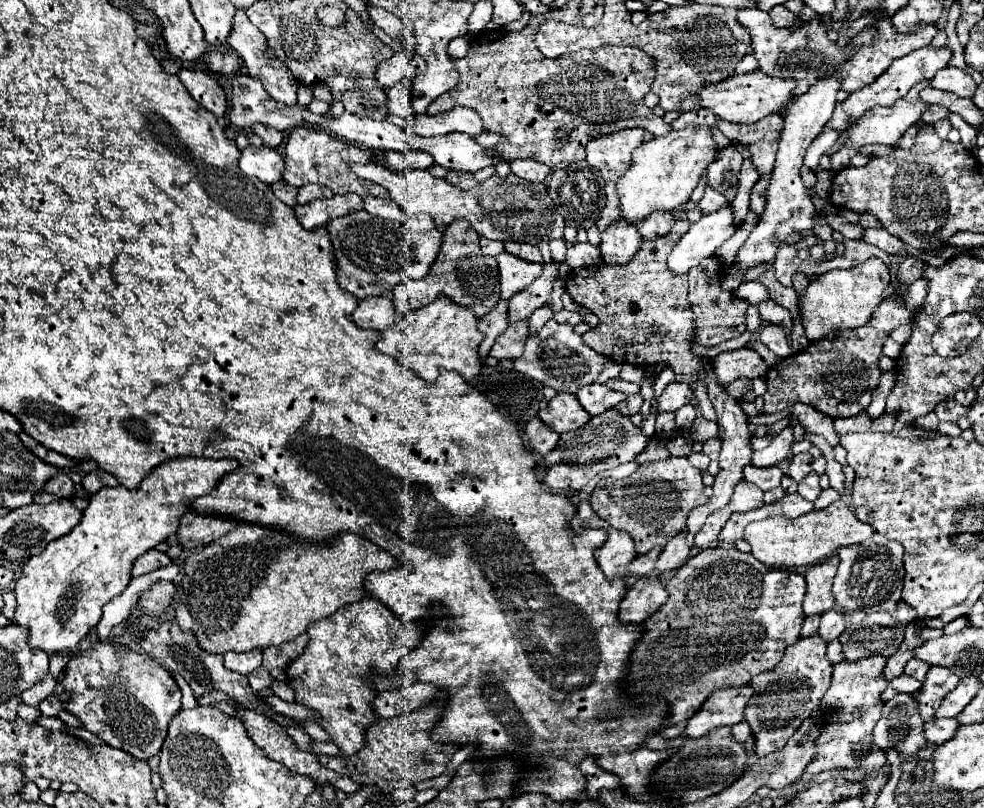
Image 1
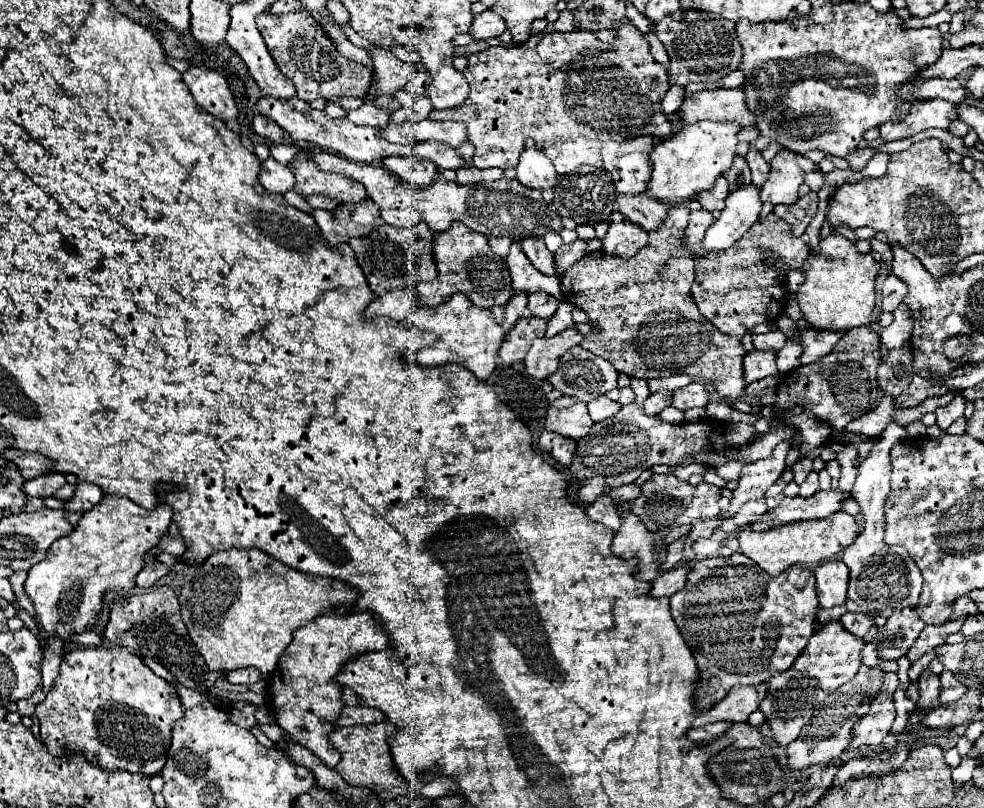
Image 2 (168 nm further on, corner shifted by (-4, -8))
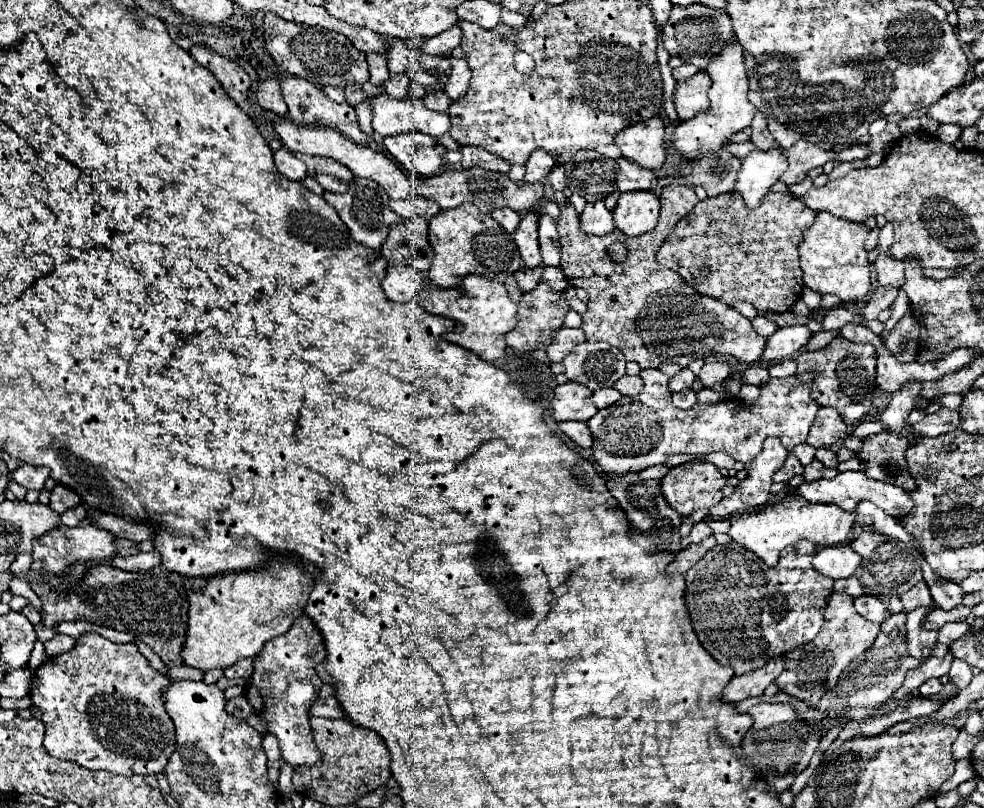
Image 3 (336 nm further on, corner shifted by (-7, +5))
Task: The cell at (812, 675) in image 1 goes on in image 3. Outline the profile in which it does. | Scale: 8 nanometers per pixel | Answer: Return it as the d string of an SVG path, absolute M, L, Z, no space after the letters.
M833 592L829 598L829 604L823 614L823 626L819 634L805 646L795 648L785 654L785 670L777 678L779 690L787 692L791 696L803 698L807 704L821 702L821 696L825 696L839 680L843 670L849 666L851 660L855 660L859 654L863 654L877 638L879 634L877 624L867 622L857 614L853 608L853 598L845 592Z

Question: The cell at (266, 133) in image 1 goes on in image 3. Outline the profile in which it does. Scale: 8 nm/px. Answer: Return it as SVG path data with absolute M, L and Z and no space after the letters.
M275 78L263 80L259 84L257 100L259 100L259 106L265 108L265 110L271 110L279 116L287 114L287 106L285 106L285 100L283 100L283 94L281 94L281 86L279 86L279 80L275 80Z

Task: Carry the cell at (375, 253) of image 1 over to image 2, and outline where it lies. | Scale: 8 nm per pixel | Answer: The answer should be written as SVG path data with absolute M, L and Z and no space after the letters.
M418 223L410 229L396 229L390 225L380 225L366 237L354 237L348 241L356 253L356 261L366 275L366 281L376 297L390 289L410 289L420 281L436 279L436 261L434 261L434 233L426 223Z

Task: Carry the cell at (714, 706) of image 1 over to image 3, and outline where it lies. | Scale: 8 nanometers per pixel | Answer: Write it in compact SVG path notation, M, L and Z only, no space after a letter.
M783 656L769 660L763 668L735 676L723 690L725 702L741 702L747 698L763 696L763 690L785 670Z

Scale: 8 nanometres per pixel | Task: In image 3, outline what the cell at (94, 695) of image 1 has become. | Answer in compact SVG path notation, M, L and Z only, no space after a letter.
M81 634L77 644L59 656L47 658L33 674L31 702L43 714L43 746L53 758L71 760L87 770L107 770L121 776L163 774L175 750L175 726L165 712L161 690L169 684L167 676L153 670L135 644L115 644L99 634Z

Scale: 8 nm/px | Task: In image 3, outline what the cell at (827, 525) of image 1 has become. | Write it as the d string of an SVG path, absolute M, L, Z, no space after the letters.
M785 496L777 504L769 504L759 510L735 516L727 534L733 538L733 542L755 552L767 566L773 568L779 560L781 550L797 540L813 540L819 546L843 544L849 530L853 528L855 516L855 512L847 512L835 504L813 504L801 496Z

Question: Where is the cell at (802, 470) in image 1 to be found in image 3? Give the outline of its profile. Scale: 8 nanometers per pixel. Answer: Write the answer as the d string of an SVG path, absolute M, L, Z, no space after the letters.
M801 444L801 446L793 448L793 454L801 460L801 464L803 464L803 466L807 466L807 464L815 458L815 448L813 448L813 446L809 446L809 444Z

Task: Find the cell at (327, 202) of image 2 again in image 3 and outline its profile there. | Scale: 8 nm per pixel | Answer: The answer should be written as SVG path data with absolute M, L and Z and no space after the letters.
M319 174L315 176L315 180L319 182L319 186L323 190L329 190L329 192L345 192L347 190L347 184L343 180L337 180L333 176L325 176L325 174Z

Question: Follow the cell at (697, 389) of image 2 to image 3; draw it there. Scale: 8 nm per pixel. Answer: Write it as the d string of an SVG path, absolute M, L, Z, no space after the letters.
M723 360L719 362L705 362L701 374L699 374L699 380L703 382L703 386L713 386L715 382L723 382L731 376L731 366Z

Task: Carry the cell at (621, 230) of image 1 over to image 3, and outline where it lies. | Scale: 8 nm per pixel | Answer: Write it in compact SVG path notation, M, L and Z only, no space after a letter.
M653 192L621 194L613 210L615 228L627 236L641 236L651 232L659 220L659 196Z

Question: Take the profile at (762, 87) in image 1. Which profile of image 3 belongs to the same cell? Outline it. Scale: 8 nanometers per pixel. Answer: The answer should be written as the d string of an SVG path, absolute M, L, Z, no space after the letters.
M699 72L675 84L673 104L679 120L689 120L695 114L705 112L709 108L709 98L707 98L709 86L711 86L711 78L707 72Z

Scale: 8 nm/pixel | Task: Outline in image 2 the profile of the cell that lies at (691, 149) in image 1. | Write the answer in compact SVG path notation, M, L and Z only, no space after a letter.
M700 121L696 125L684 125L678 133L664 139L652 149L652 177L644 193L662 203L682 203L686 199L696 199L702 191L710 191L714 187L714 181L732 165L738 145L738 131L740 127L736 123Z

